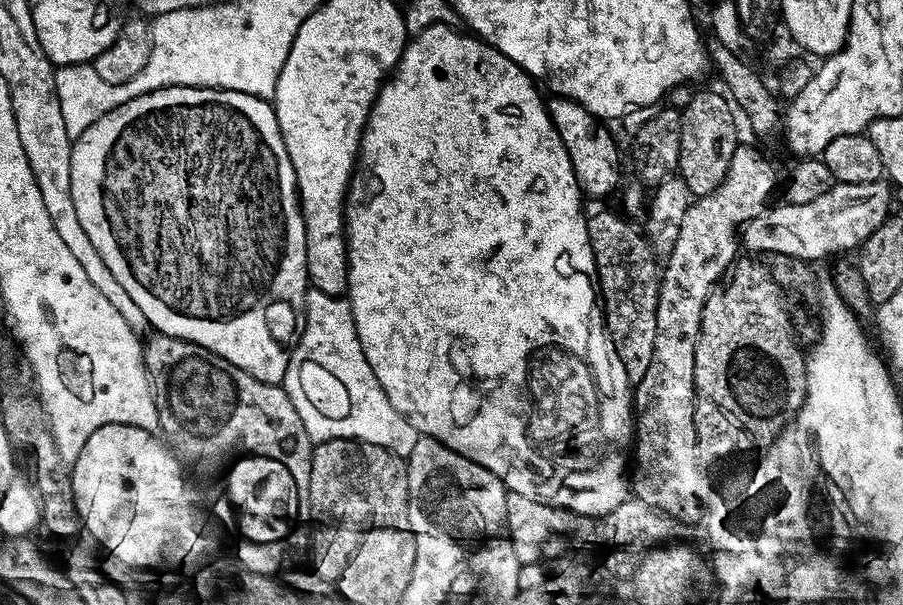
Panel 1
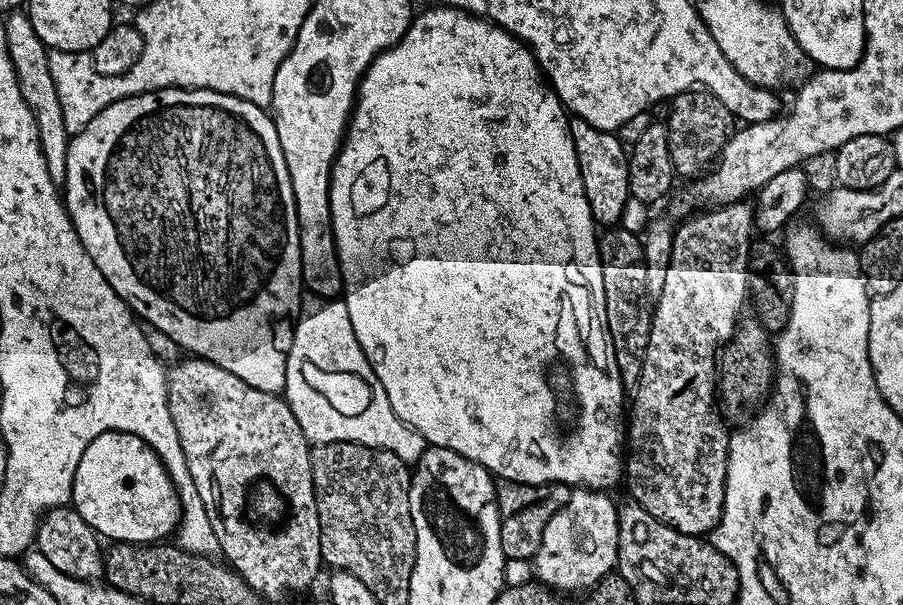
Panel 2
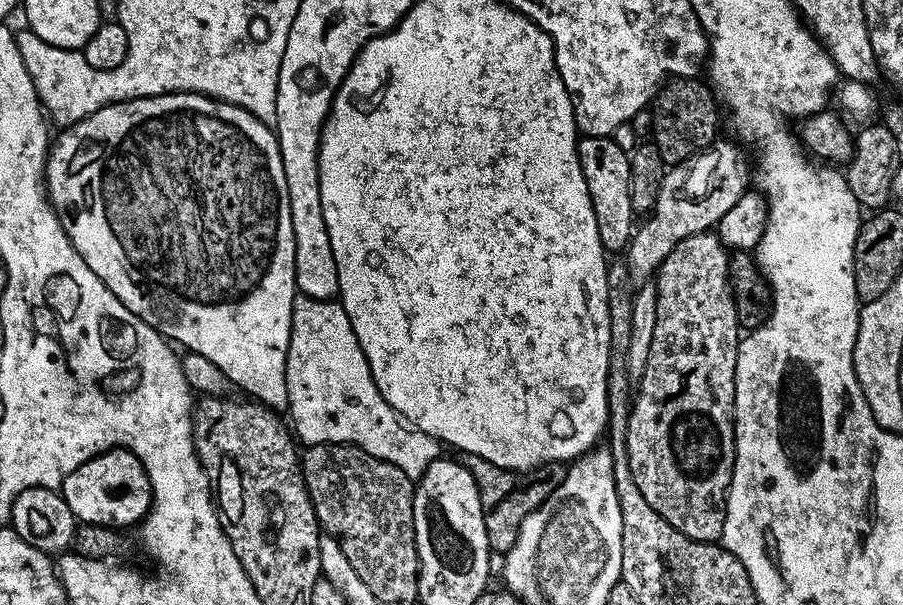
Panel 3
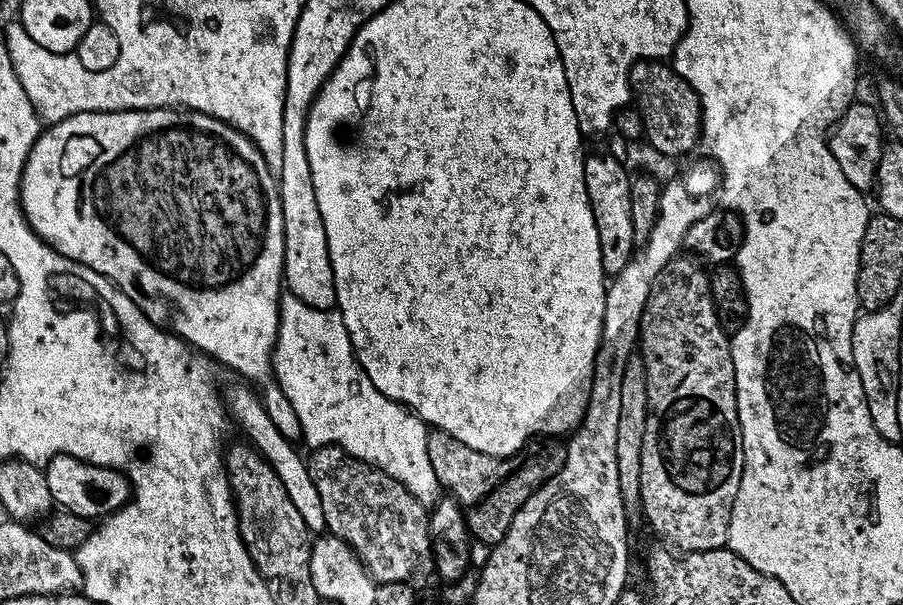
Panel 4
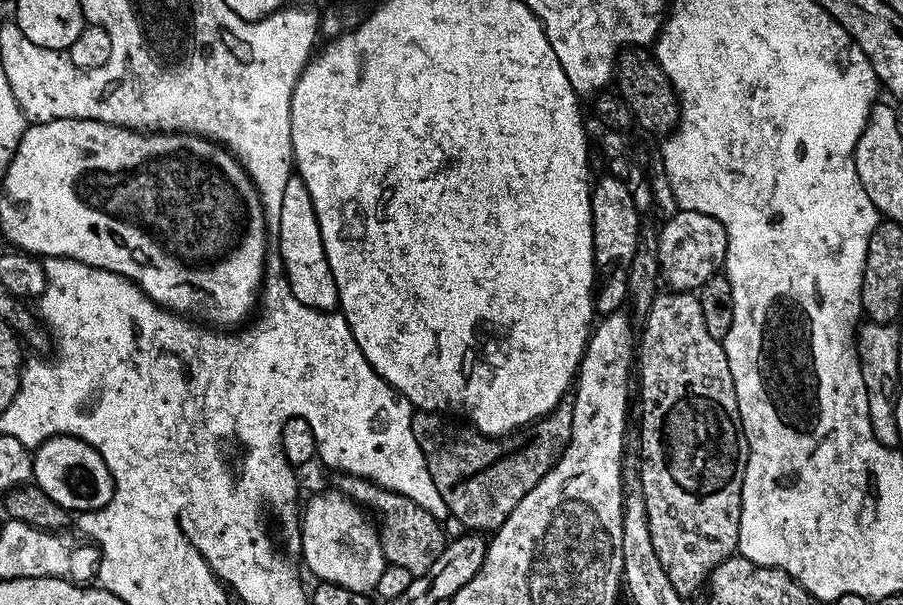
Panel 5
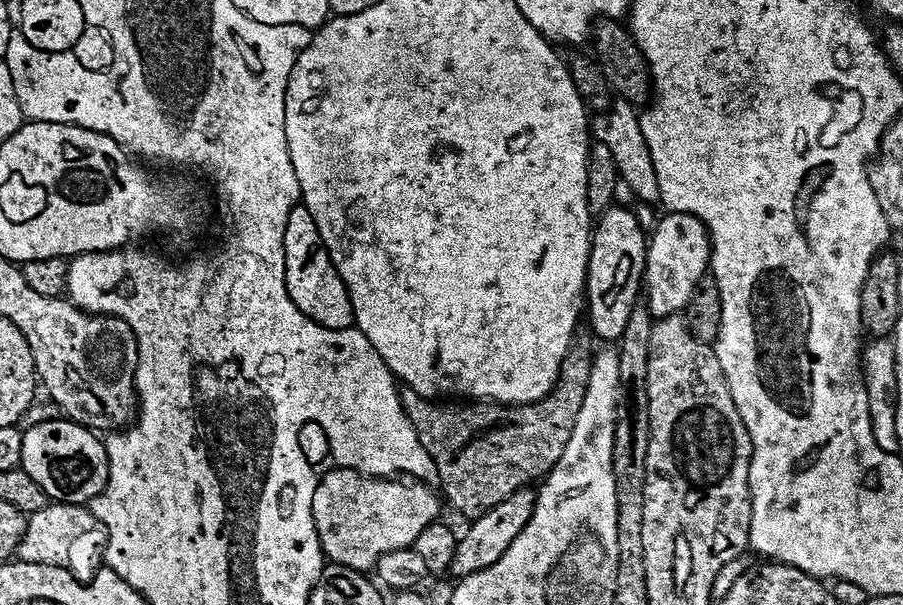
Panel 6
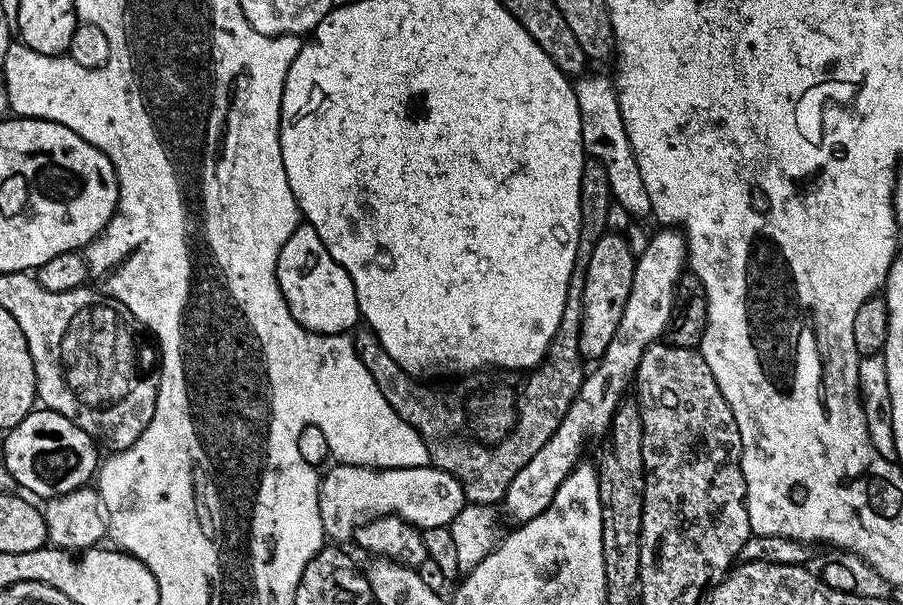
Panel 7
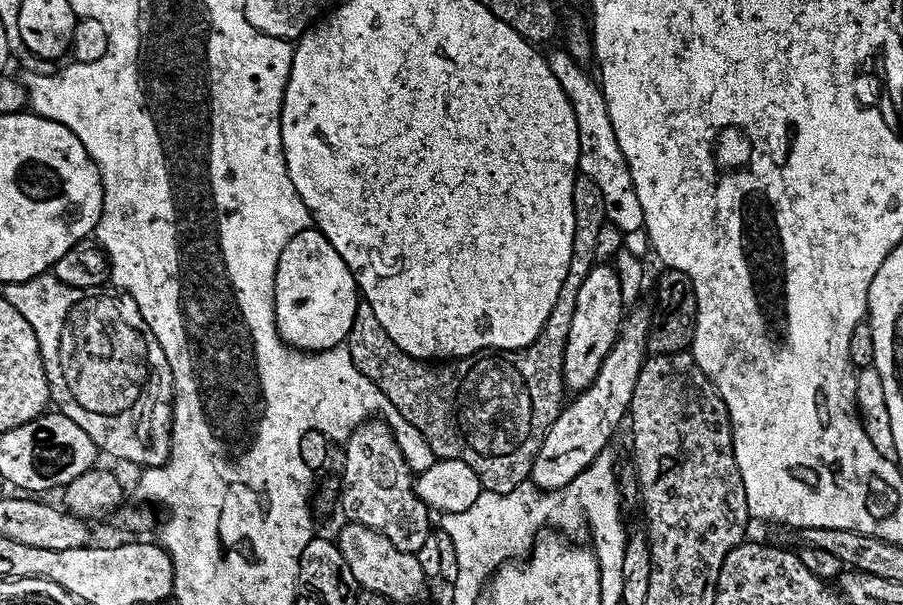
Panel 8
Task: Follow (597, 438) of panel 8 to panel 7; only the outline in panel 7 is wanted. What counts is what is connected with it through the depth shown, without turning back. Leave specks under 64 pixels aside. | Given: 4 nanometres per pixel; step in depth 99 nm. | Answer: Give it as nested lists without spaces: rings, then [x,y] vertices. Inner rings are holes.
[[[664,226],[661,232],[649,235],[649,245],[640,256],[636,257],[634,266],[634,282],[630,282],[630,298],[626,298],[626,310],[622,310],[622,322],[618,322],[618,330],[614,330],[614,338],[610,338],[610,346],[595,361],[596,369],[585,375],[582,386],[558,430],[550,434],[550,442],[514,474],[510,486],[502,501],[502,512],[509,516],[513,525],[519,526],[538,518],[550,502],[554,502],[554,494],[558,494],[558,486],[566,482],[566,478],[581,463],[584,447],[591,436],[603,437],[607,433],[610,422],[614,418],[616,408],[625,399],[624,392],[633,387],[636,371],[642,362],[642,354],[652,344],[657,343],[667,333],[674,315],[680,277],[686,271],[688,259],[688,241],[683,231],[672,226]]]

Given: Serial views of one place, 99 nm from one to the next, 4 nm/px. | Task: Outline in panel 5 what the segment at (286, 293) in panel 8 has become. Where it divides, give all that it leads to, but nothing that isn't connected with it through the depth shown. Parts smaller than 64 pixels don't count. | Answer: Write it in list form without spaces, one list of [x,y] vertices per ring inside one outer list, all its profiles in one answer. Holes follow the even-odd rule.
[[[294,174],[290,182],[286,182],[286,191],[282,197],[282,214],[278,218],[274,236],[275,239],[276,236],[280,239],[278,251],[294,298],[311,308],[335,309],[340,303],[338,286],[334,282],[334,274],[330,270],[326,250],[322,246],[322,234],[318,218],[314,214],[314,202],[310,202],[310,190],[306,190],[306,182],[302,182],[299,174]]]

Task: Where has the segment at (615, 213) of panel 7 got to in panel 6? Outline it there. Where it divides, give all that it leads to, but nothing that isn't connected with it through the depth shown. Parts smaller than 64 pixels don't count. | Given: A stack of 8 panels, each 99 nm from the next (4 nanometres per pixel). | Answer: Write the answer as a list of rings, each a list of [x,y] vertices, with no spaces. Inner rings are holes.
[[[616,98],[603,112],[595,113],[590,120],[590,132],[593,139],[597,143],[607,146],[614,154],[616,172],[619,178],[614,186],[613,203],[618,206],[631,205],[634,195],[640,198],[641,203],[644,204],[654,204],[659,201],[654,164],[650,159],[646,140],[642,136],[637,109],[632,108],[635,107],[629,101]]]

